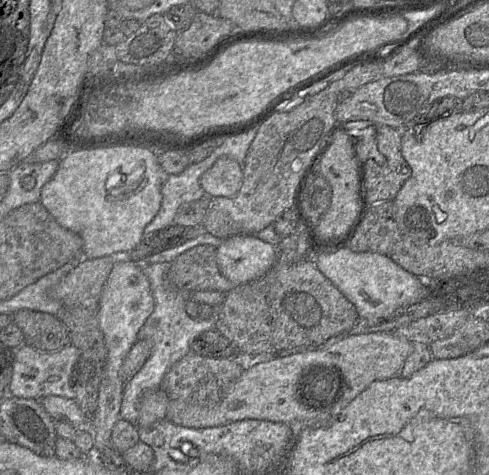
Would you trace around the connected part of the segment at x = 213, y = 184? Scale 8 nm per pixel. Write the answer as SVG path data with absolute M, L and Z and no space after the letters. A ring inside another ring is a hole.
M220 157L203 175L199 183L206 196L232 198L243 182L243 169L229 157Z

